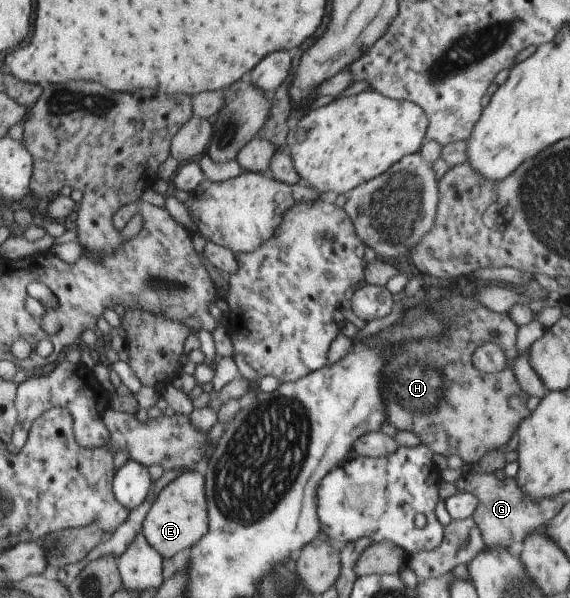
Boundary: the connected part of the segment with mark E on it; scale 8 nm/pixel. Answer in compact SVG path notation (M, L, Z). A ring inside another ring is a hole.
M184 471L155 501L145 521L144 532L164 558L176 558L187 554L197 542L201 542L201 538L209 534L209 526L212 526L212 519L206 475L198 471Z

